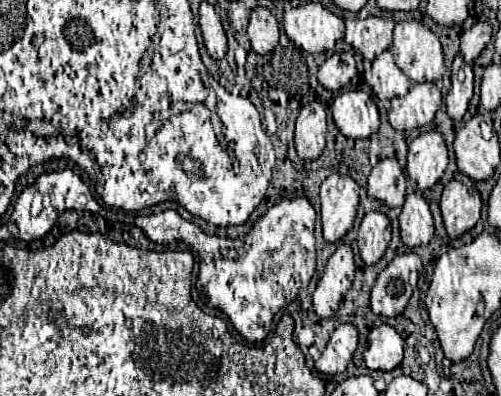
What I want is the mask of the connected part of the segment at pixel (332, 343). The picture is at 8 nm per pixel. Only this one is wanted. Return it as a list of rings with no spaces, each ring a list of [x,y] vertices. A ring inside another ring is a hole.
[[[343,323],[331,333],[325,351],[315,361],[315,369],[325,375],[343,373],[355,349],[357,349],[357,329],[351,323]]]

